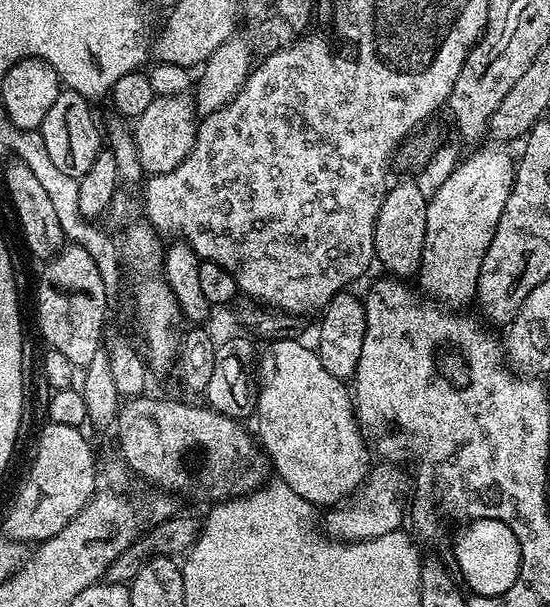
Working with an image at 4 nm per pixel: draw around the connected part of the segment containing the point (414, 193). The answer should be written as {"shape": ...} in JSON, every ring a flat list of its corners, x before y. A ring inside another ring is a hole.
{"shape":[[401,180,390,187,383,198,383,206,379,206,379,214,375,222,375,246,373,254,376,263,386,268,393,278,416,277,421,267,423,242,427,234,427,192,424,192,413,180]]}

